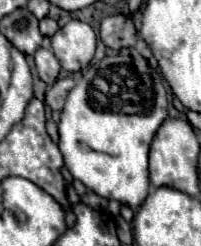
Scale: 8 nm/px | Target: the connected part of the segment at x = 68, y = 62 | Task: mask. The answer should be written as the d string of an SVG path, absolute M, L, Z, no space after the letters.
M71 20L51 36L51 50L65 72L79 72L85 68L95 54L95 46L97 36L93 28L79 20Z

